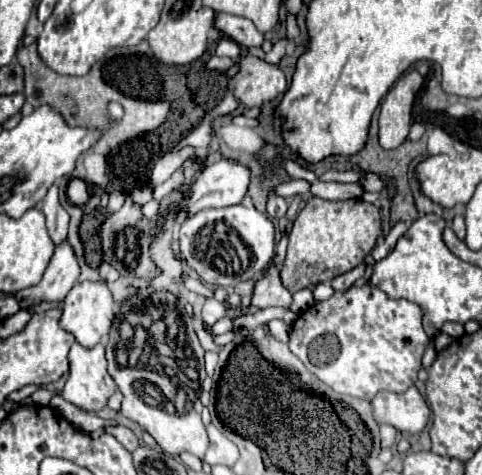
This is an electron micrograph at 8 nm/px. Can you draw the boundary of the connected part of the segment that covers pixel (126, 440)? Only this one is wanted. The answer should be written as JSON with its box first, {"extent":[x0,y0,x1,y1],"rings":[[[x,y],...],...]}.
{"extent":[107,426,139,452],"rings":[[[117,426],[117,428],[107,428],[107,432],[113,434],[129,452],[133,452],[133,450],[139,448],[139,438],[135,436],[133,430],[129,430],[125,426]]]}

